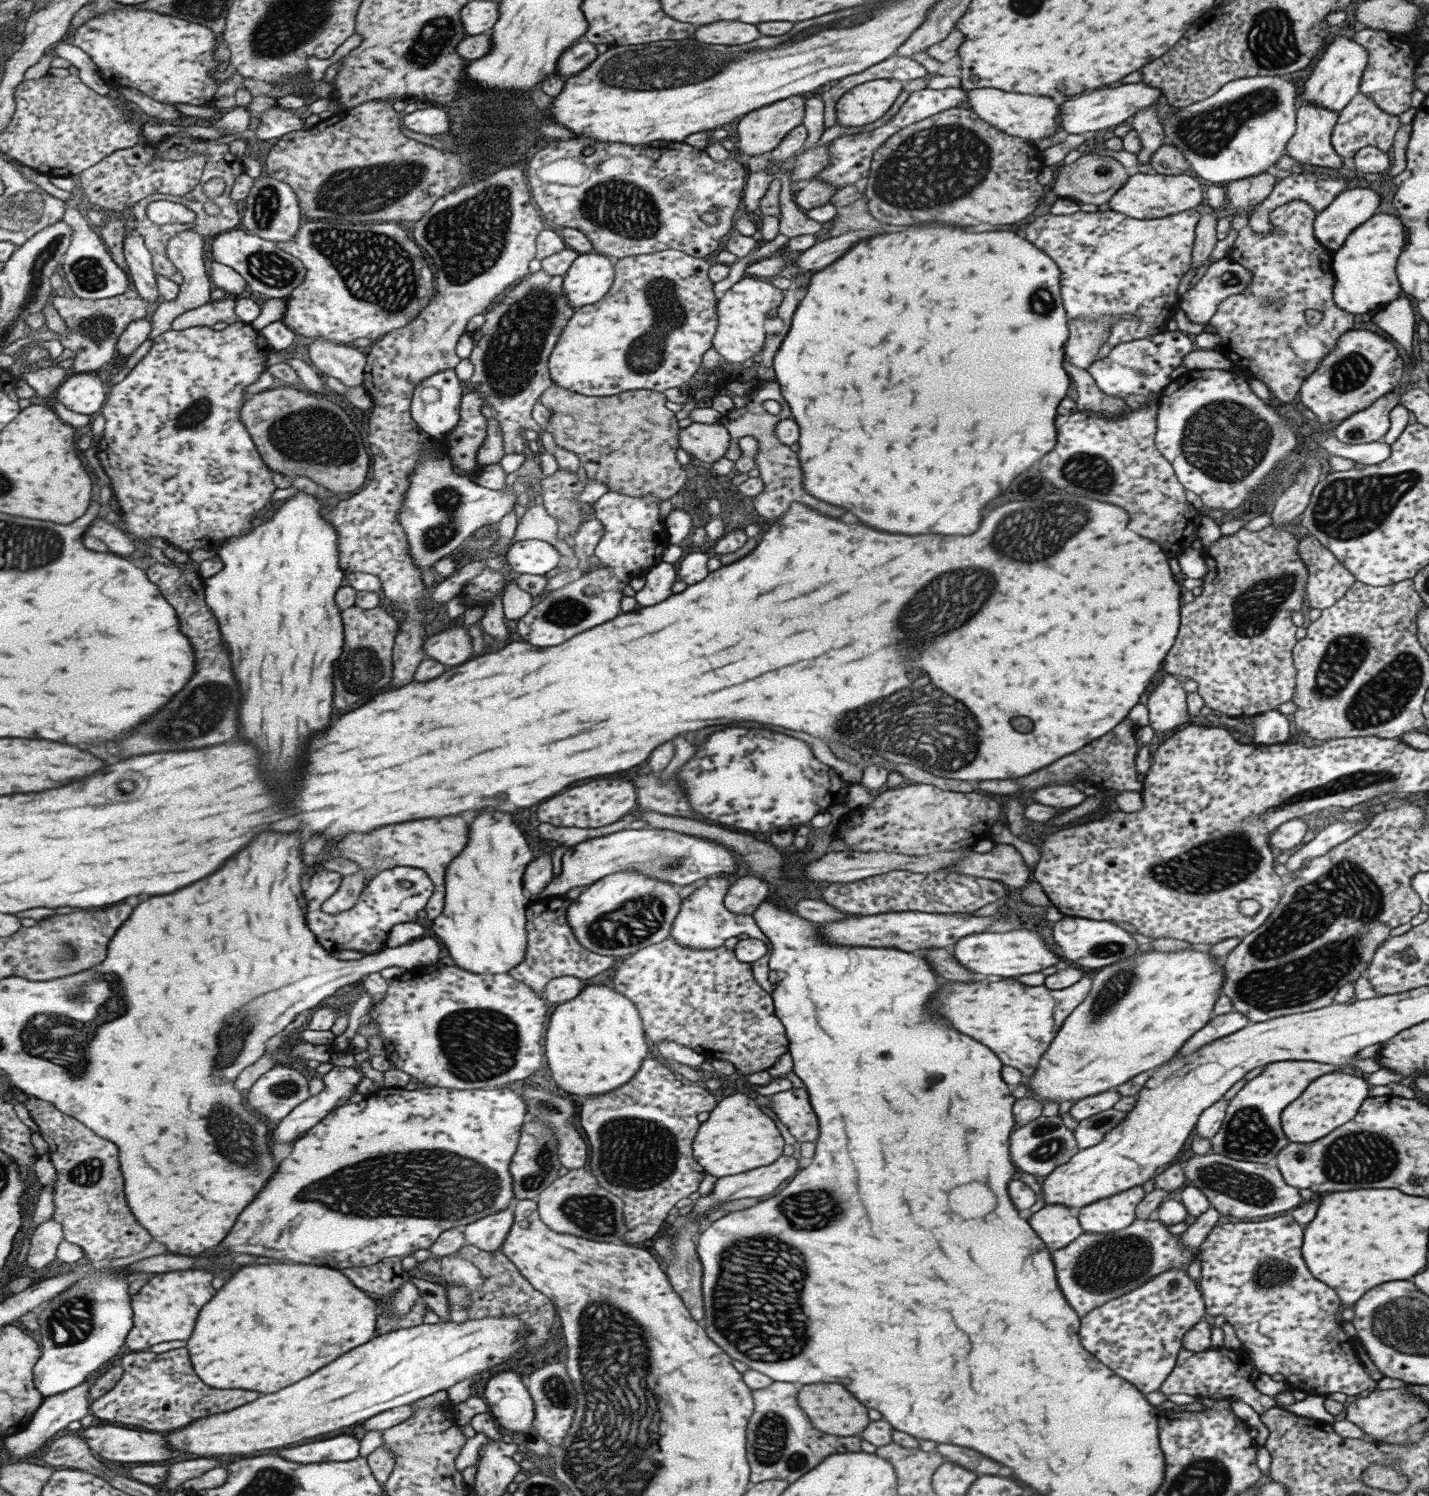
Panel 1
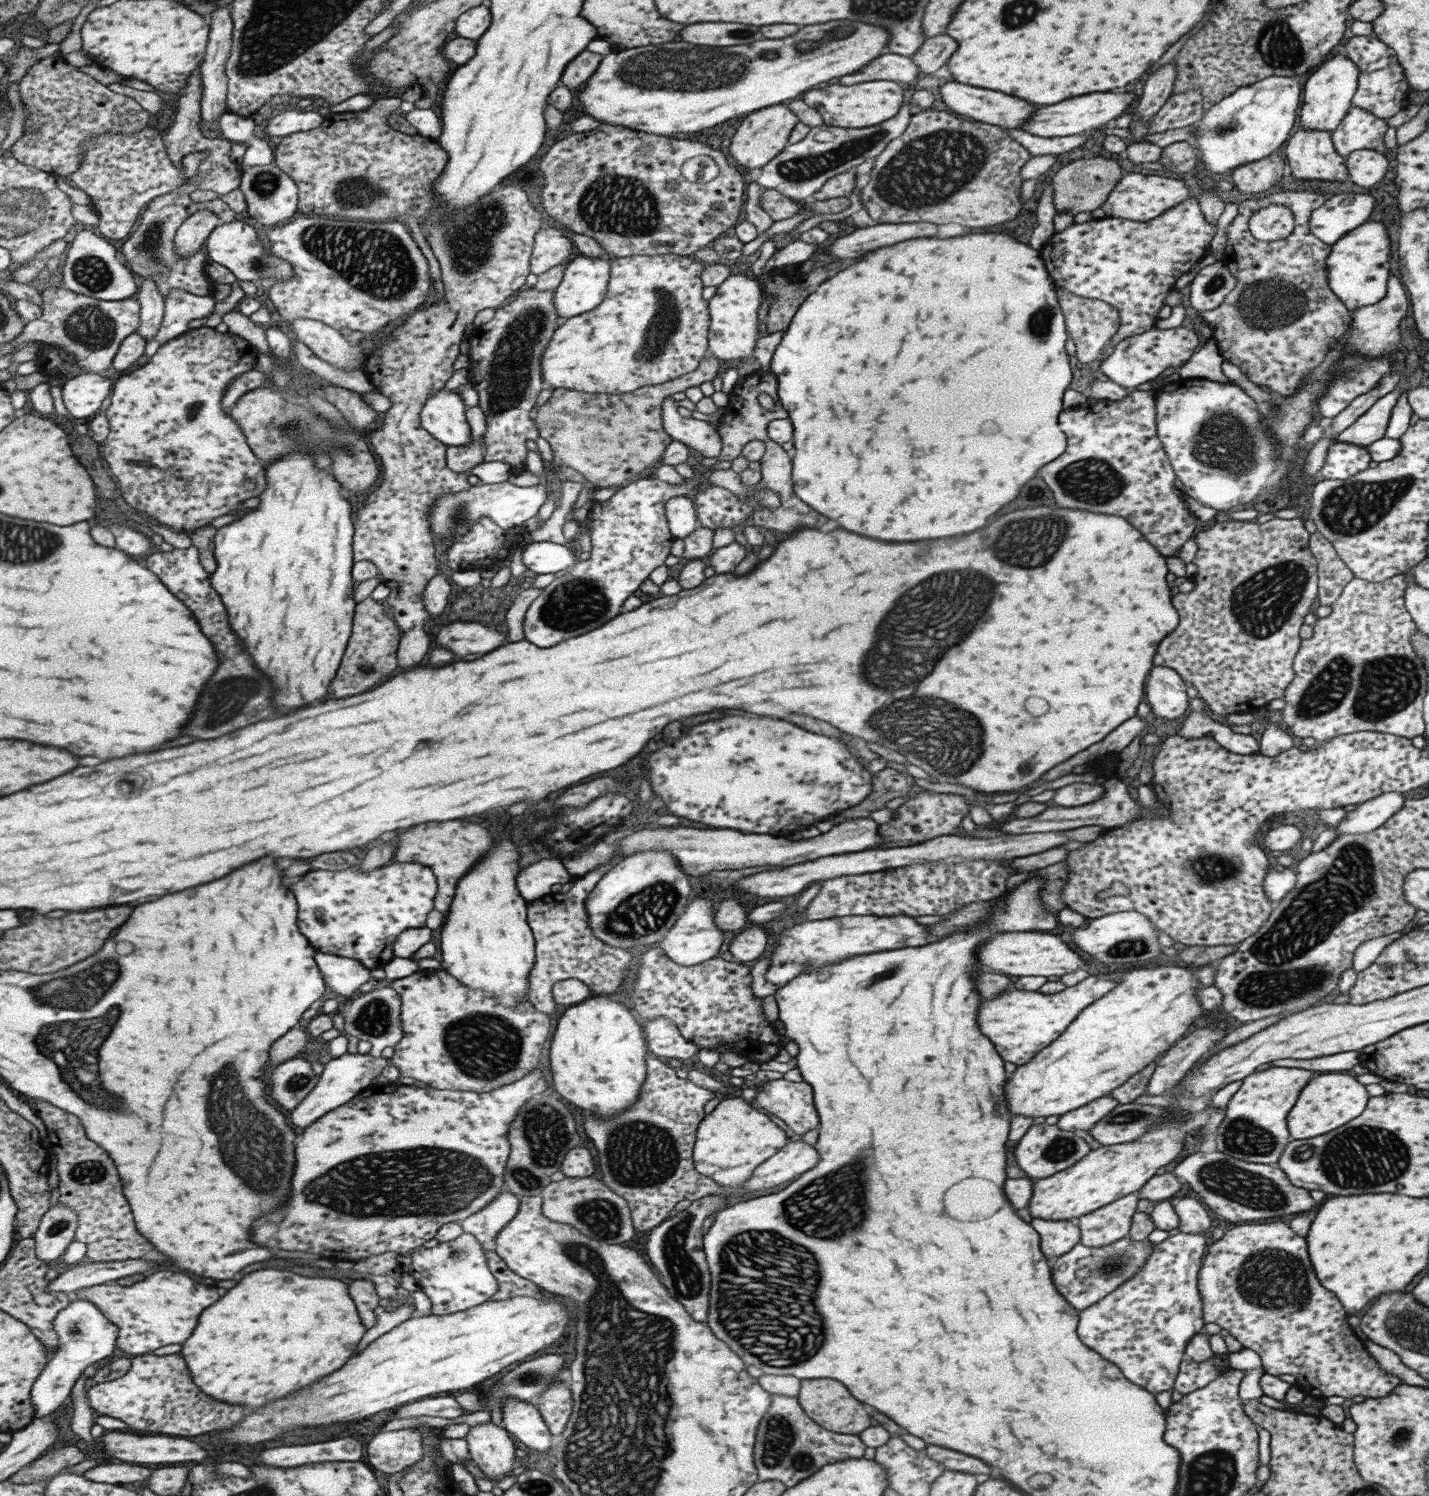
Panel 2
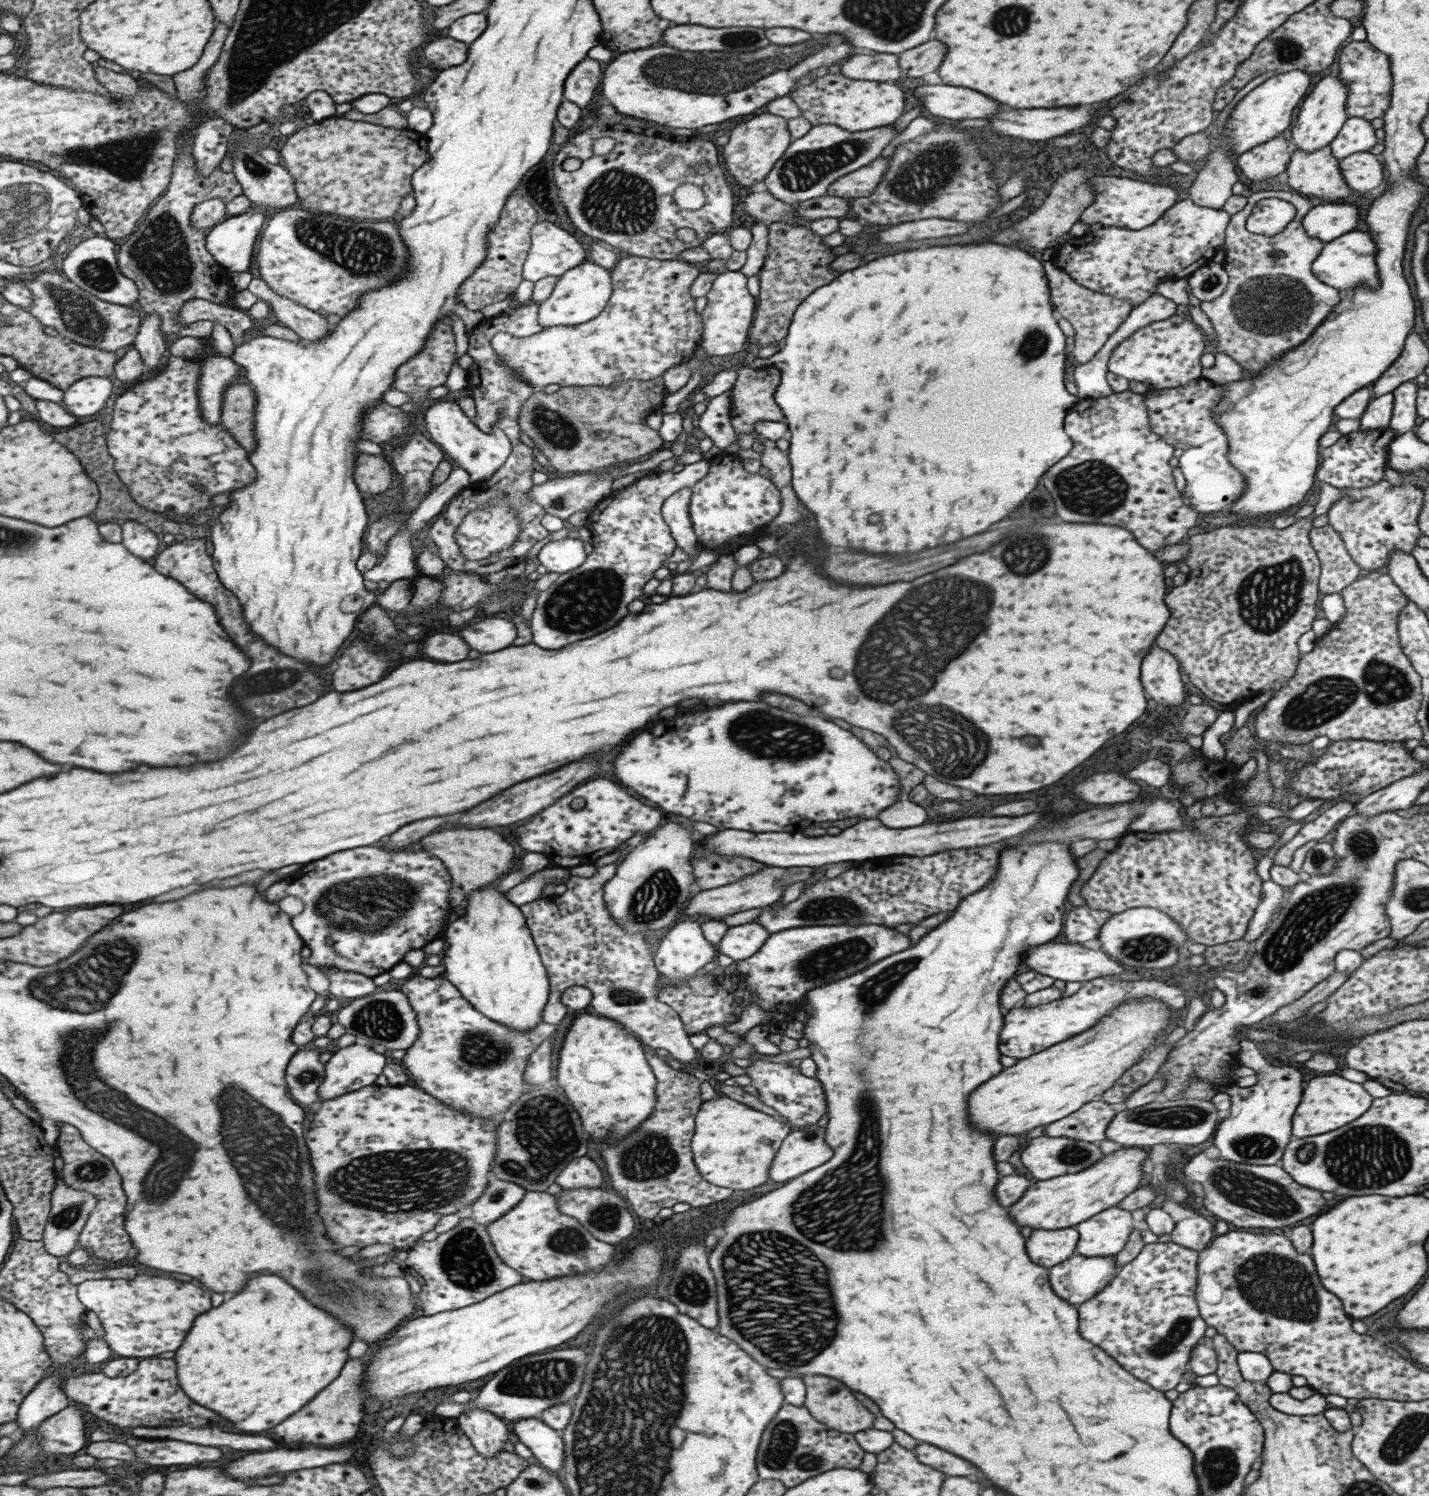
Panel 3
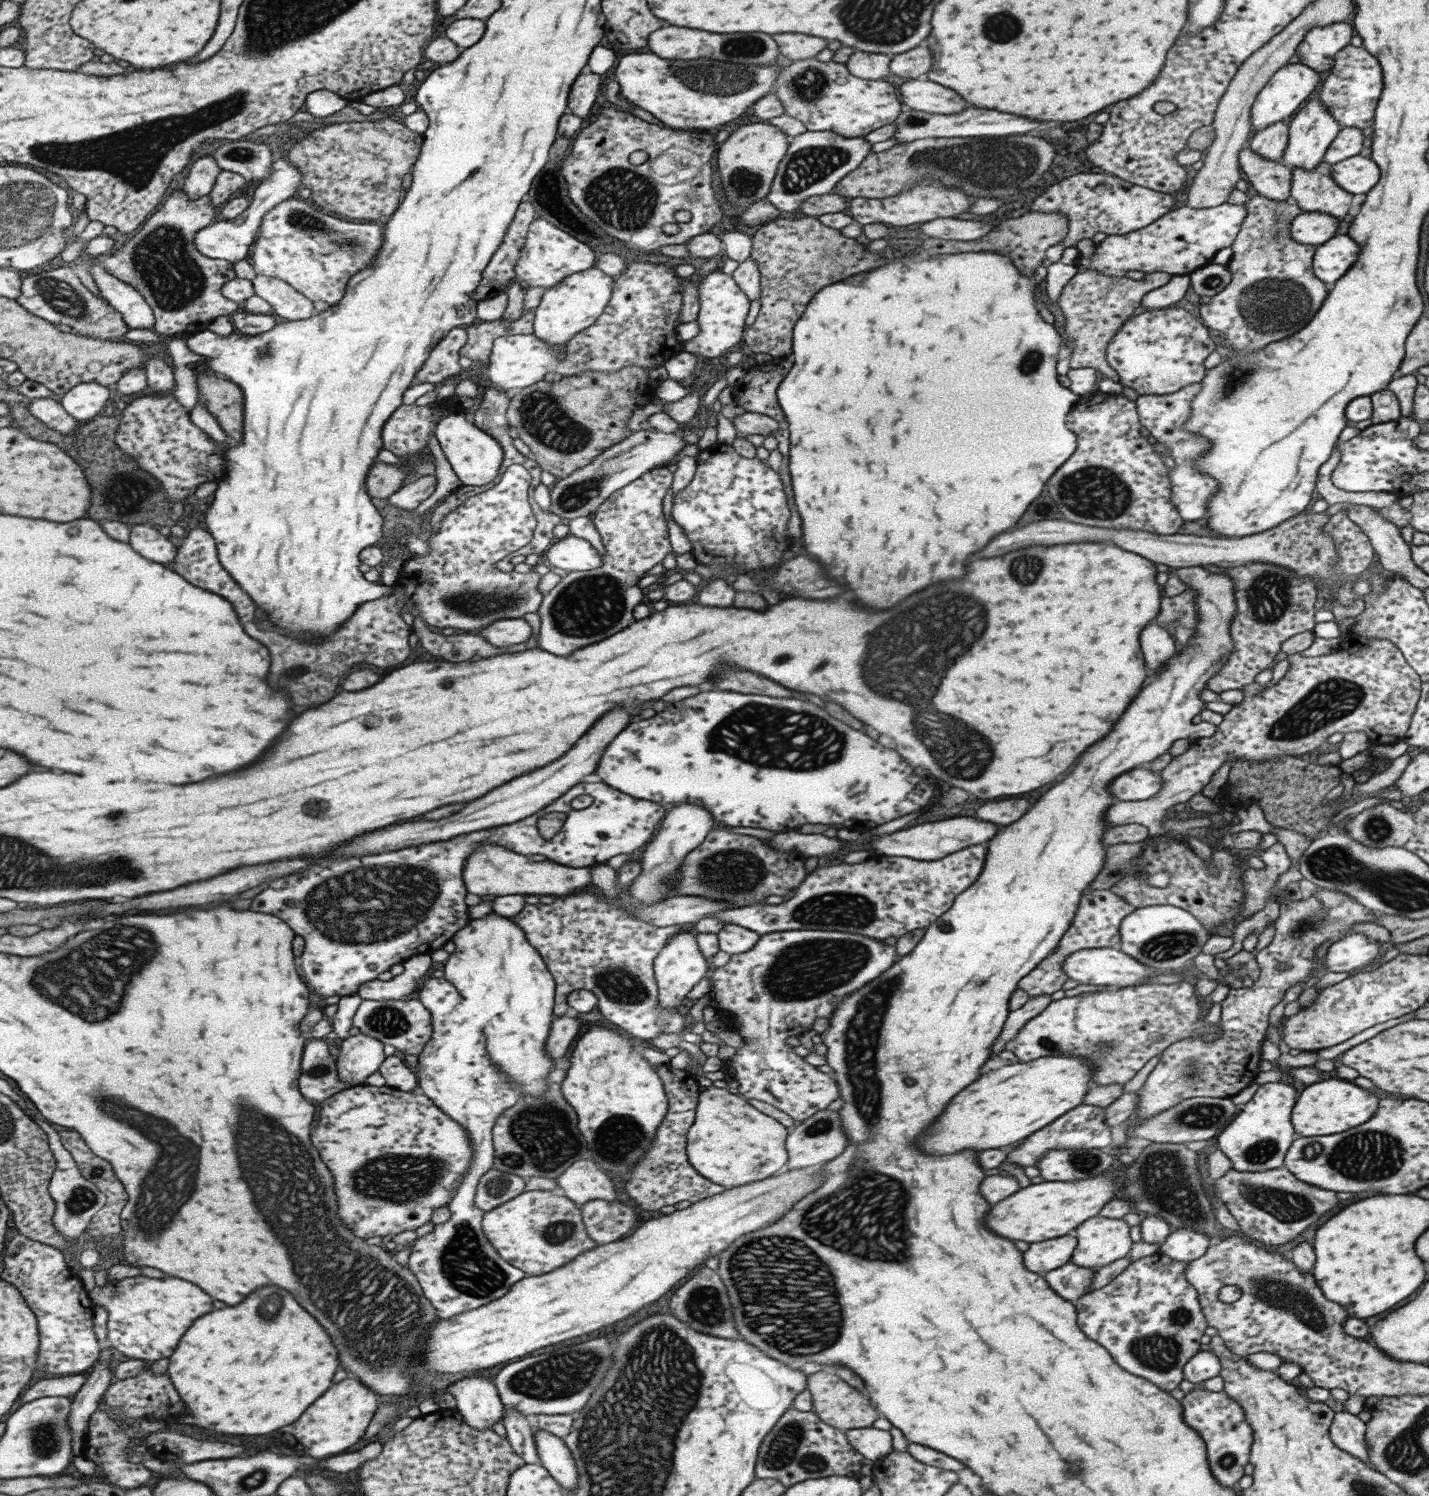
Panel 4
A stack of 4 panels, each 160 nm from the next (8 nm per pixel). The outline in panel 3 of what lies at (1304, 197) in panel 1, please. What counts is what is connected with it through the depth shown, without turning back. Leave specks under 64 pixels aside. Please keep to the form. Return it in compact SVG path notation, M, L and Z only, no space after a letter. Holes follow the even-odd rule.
M1261 198L1251 208L1245 230L1252 235L1276 236L1293 220L1296 210L1279 198Z

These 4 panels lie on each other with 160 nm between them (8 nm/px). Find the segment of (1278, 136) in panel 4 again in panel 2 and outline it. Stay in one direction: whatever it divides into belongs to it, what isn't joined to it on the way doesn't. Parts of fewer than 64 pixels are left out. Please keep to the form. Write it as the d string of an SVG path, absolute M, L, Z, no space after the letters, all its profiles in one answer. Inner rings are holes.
M1275 151L1265 158L1234 168L1231 171L1230 182L1236 186L1242 196L1263 192L1277 184L1284 166L1287 166L1286 161Z

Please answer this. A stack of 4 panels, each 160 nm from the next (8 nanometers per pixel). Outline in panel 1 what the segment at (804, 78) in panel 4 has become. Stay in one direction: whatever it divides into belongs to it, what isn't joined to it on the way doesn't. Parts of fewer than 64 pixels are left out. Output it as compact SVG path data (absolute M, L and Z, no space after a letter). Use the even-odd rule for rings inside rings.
M877 79L850 88L835 102L836 124L862 127L875 122L895 102L902 85L895 79Z

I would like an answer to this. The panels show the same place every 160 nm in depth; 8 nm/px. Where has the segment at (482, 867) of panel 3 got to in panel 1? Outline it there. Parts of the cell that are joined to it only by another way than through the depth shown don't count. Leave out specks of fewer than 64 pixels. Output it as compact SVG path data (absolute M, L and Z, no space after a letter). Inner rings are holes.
M445 816L445 818L429 818L429 820L415 820L409 824L393 824L385 828L377 828L377 832L369 834L353 834L345 836L345 840L335 844L339 856L348 858L358 864L371 880L380 872L395 867L423 868L429 872L436 885L434 896L426 908L426 920L434 921L445 908L447 892L447 868L457 858L459 852L465 850L469 842L469 824L461 816Z

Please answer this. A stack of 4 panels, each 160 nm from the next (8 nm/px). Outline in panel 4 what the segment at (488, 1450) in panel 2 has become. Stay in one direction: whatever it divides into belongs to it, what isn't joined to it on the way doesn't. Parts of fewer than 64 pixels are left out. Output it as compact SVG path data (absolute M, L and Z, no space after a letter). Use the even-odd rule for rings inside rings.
M463 1377L446 1389L457 1399L457 1408L473 1428L483 1430L499 1422L504 1403L496 1385L485 1378Z

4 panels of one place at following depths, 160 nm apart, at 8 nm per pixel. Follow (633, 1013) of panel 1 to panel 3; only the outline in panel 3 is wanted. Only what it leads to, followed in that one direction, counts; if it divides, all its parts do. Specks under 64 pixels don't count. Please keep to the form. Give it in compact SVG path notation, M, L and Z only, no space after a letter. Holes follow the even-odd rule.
M577 1012L567 1028L555 1078L573 1108L579 1112L583 1130L597 1142L617 1142L639 1127L655 1106L656 1080L643 1055L642 1042L618 1022L604 1016Z

